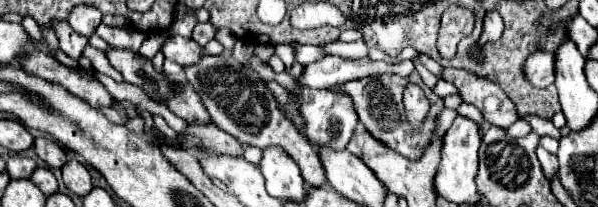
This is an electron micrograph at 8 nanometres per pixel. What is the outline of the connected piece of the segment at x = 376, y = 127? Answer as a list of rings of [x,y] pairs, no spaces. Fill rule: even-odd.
[[[413,71],[407,79],[405,77],[397,77],[397,75],[379,75],[375,79],[355,79],[355,81],[347,81],[343,83],[343,89],[345,93],[353,99],[355,103],[355,109],[357,109],[357,115],[359,119],[363,121],[363,125],[367,127],[369,133],[373,133],[375,139],[383,141],[385,145],[389,145],[393,151],[401,153],[403,157],[407,159],[421,159],[429,141],[433,139],[435,135],[435,127],[437,127],[437,117],[439,117],[439,111],[445,107],[443,105],[443,99],[439,95],[435,95],[425,83],[423,79],[419,77],[417,71]],[[407,81],[413,81],[417,83],[425,97],[429,99],[431,103],[431,109],[427,113],[427,119],[423,121],[421,129],[419,131],[411,131],[411,127],[405,123],[405,109],[403,109],[403,103],[401,103],[401,95],[403,95],[403,89],[405,89],[405,83]]]

